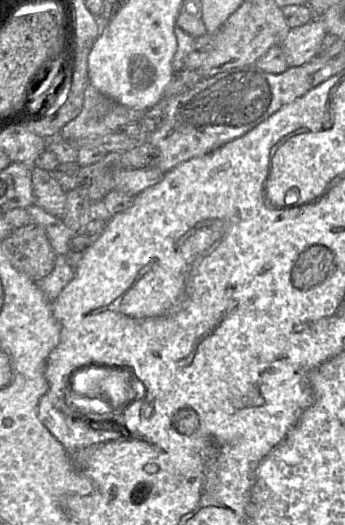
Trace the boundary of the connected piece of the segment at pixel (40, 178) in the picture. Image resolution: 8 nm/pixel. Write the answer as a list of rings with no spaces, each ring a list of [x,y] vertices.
[[[32,166],[31,179],[34,204],[62,219],[67,192],[61,188],[51,171]]]

